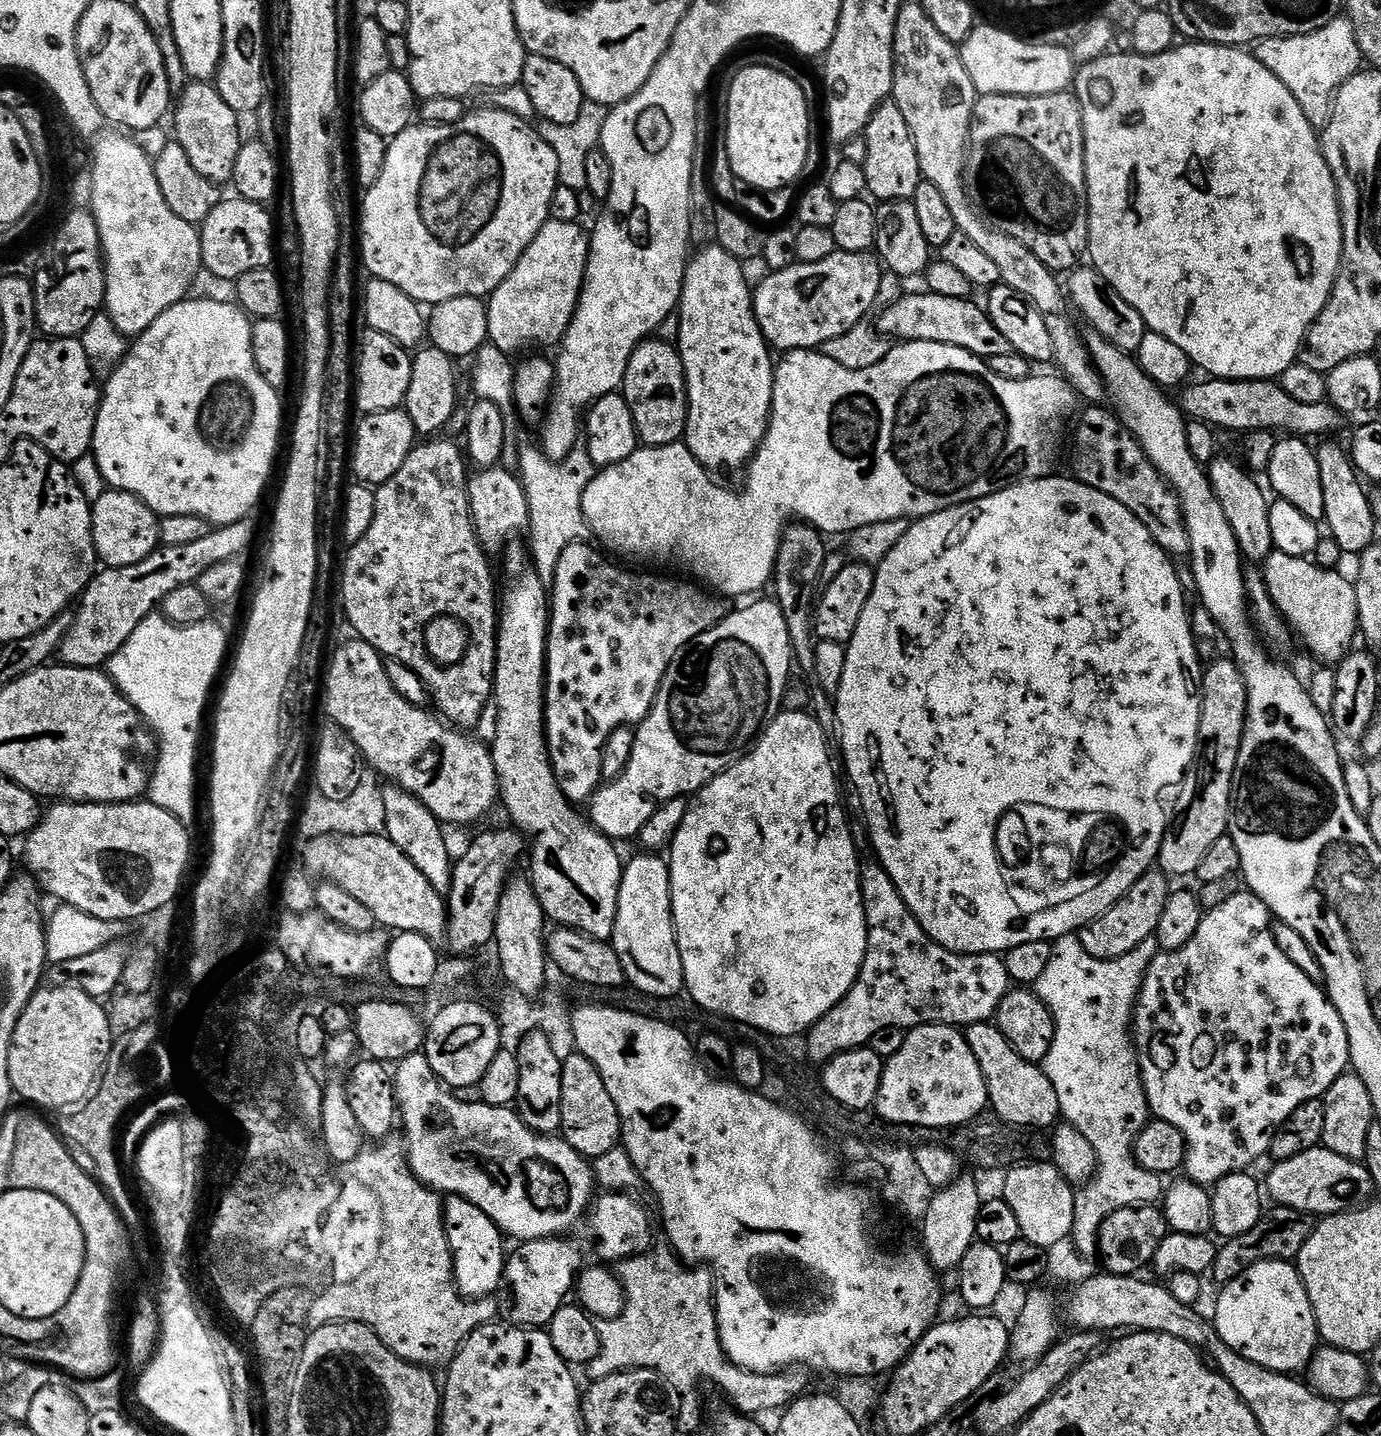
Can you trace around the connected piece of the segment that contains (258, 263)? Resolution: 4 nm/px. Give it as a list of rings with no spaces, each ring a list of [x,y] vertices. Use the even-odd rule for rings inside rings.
[[[239,198],[221,199],[221,202],[213,212],[211,212],[204,223],[199,225],[200,245],[202,246],[203,267],[208,268],[216,276],[228,276],[235,278],[246,270],[258,270],[267,268],[272,260],[272,220],[268,217],[269,209],[263,204],[255,204],[249,200]]]

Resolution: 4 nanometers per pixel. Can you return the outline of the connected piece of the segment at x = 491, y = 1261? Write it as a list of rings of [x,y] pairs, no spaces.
[[[449,1195],[444,1204],[444,1229],[452,1251],[452,1274],[460,1295],[465,1298],[491,1297],[488,1295],[499,1289],[504,1278],[506,1263],[506,1240],[500,1227],[463,1196]]]

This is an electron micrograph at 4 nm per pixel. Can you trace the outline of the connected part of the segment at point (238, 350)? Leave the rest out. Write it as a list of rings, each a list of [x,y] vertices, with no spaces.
[[[185,298],[180,303],[170,306],[170,310],[160,313],[160,317],[156,319],[142,335],[135,337],[134,343],[127,349],[127,355],[124,356],[118,364],[111,369],[112,377],[108,380],[108,385],[103,385],[102,395],[100,397],[100,408],[96,411],[96,429],[92,435],[92,450],[91,455],[96,456],[96,468],[100,471],[100,476],[105,480],[109,489],[117,492],[129,492],[134,494],[146,506],[150,506],[153,512],[161,517],[173,516],[174,514],[190,514],[208,521],[212,526],[223,526],[233,524],[239,520],[245,519],[249,515],[248,511],[255,506],[260,500],[260,495],[264,492],[264,487],[268,484],[268,479],[272,476],[272,463],[276,460],[276,447],[280,444],[280,423],[283,422],[284,416],[280,413],[280,395],[281,393],[270,386],[270,382],[266,382],[266,378],[262,378],[262,374],[258,370],[258,366],[254,362],[254,354],[252,353],[252,325],[247,312],[235,303],[227,304],[224,300],[192,300],[193,298]]]

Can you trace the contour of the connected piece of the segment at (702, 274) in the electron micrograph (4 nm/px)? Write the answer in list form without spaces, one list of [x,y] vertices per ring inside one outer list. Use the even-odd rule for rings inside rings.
[[[711,246],[712,248],[704,248],[700,253],[693,255],[689,259],[684,270],[684,289],[680,295],[678,305],[678,317],[680,316],[680,340],[678,339],[678,351],[682,358],[682,366],[684,367],[684,377],[688,383],[688,421],[684,427],[683,443],[687,444],[690,454],[694,454],[694,458],[702,467],[707,468],[709,473],[724,472],[727,468],[743,469],[745,465],[751,461],[756,455],[757,448],[764,441],[764,435],[768,432],[768,421],[772,415],[772,395],[774,394],[774,382],[776,374],[774,371],[773,353],[770,351],[769,345],[764,339],[762,330],[756,321],[756,311],[752,308],[753,289],[748,288],[748,284],[744,281],[745,265],[732,256],[725,248],[719,246]]]

